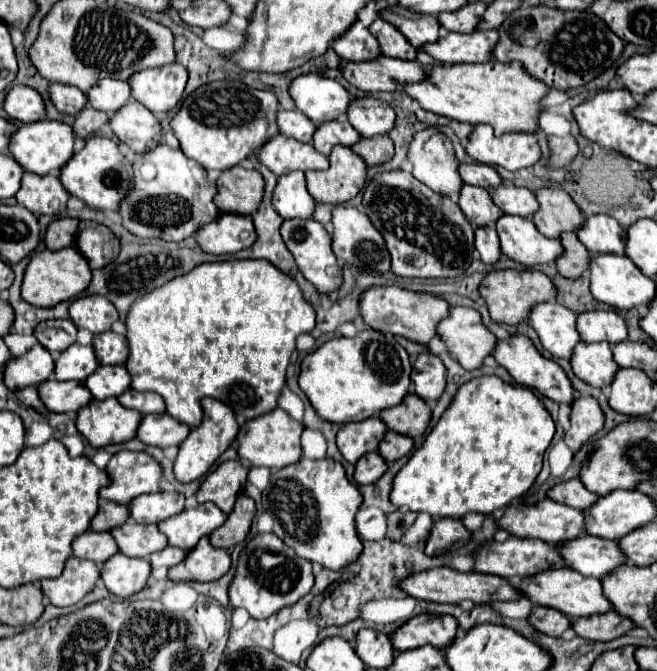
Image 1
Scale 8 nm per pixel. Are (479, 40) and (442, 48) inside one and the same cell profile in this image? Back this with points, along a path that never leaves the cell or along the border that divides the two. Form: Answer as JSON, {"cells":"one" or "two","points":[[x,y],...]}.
{"cells":"one","points":[[448,46]]}

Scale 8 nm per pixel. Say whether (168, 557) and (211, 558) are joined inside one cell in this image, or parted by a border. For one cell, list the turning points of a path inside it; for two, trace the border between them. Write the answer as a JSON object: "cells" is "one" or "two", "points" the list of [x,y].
{"cells":"two","points":[[171,567],[174,567],[175,565],[179,565],[179,563],[182,563],[183,559],[187,558],[188,552]]}

